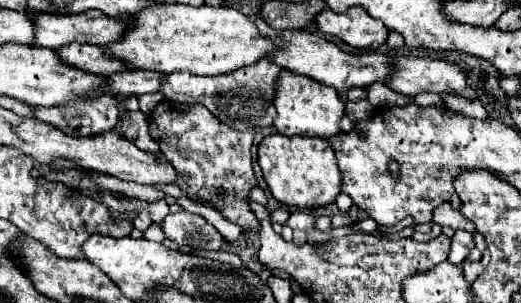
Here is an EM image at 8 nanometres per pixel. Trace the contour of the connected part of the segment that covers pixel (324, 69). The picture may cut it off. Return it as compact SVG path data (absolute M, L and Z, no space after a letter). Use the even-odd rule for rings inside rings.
M261 17L255 19L255 25L257 25L261 37L269 37L273 41L273 51L269 51L269 55L267 55L267 59L271 63L277 63L279 67L289 69L293 73L301 73L311 79L317 79L319 83L333 87L337 93L345 93L351 87L367 87L375 81L383 81L391 75L387 55L345 53L323 35L315 35L309 31L273 31L273 27L269 27Z

